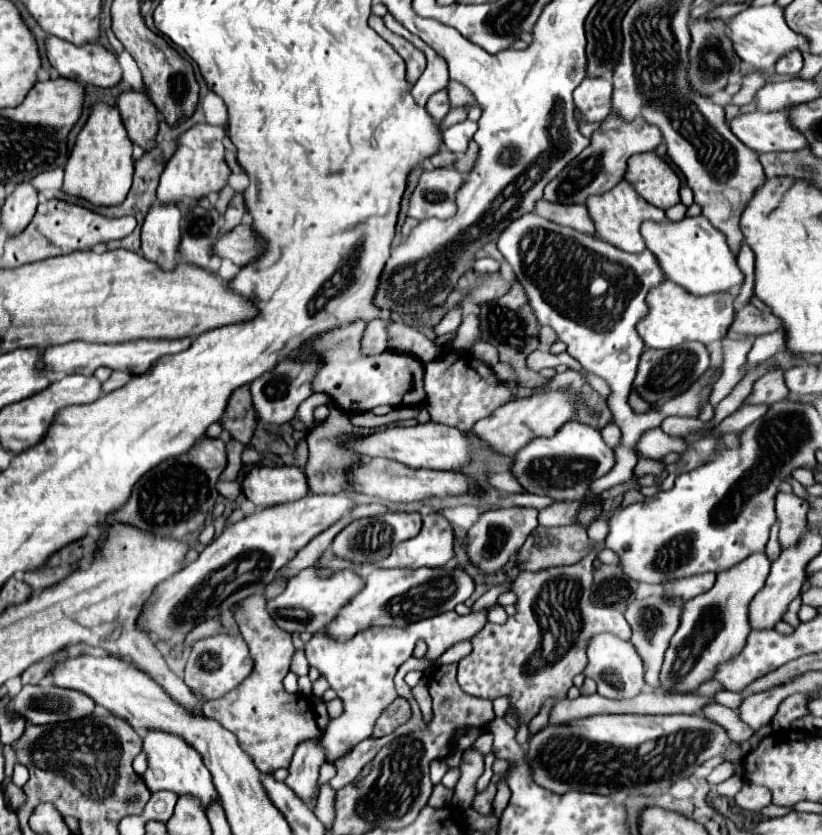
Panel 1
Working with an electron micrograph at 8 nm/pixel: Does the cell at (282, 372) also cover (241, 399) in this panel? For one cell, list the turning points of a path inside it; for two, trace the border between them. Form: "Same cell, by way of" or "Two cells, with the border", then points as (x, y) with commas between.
Two cells, with the border (250, 384), (250, 392), (253, 402), (254, 414), (257, 418), (259, 426)

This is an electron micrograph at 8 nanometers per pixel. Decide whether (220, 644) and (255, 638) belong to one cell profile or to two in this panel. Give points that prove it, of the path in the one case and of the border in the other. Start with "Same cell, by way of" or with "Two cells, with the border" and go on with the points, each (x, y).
Two cells, with the border (205, 702), (223, 697), (229, 691), (236, 689), (251, 674), (254, 665), (253, 658), (250, 656), (247, 643), (245, 643), (243, 636), (240, 634)

